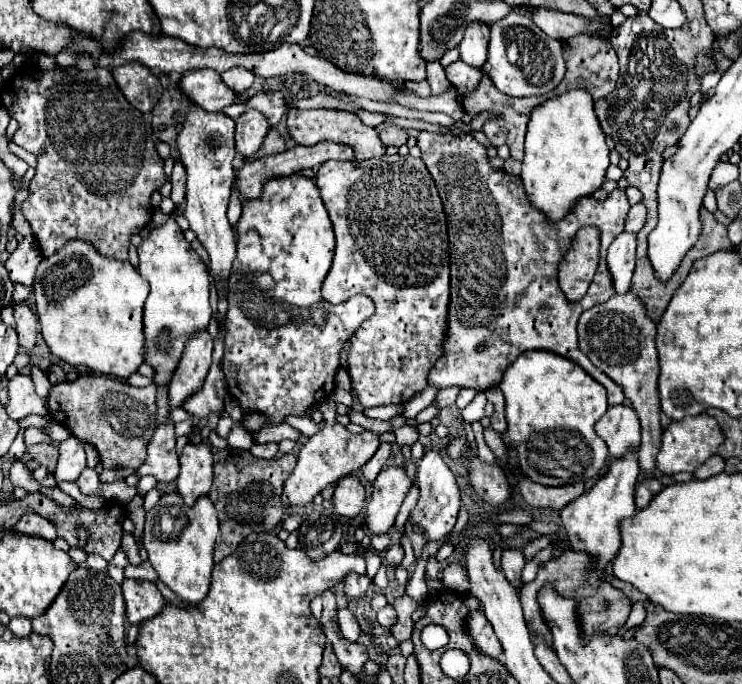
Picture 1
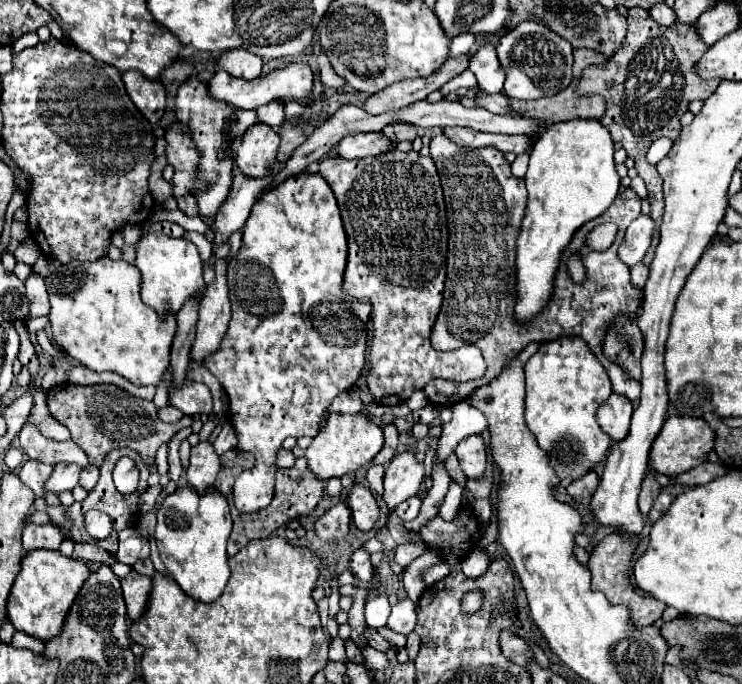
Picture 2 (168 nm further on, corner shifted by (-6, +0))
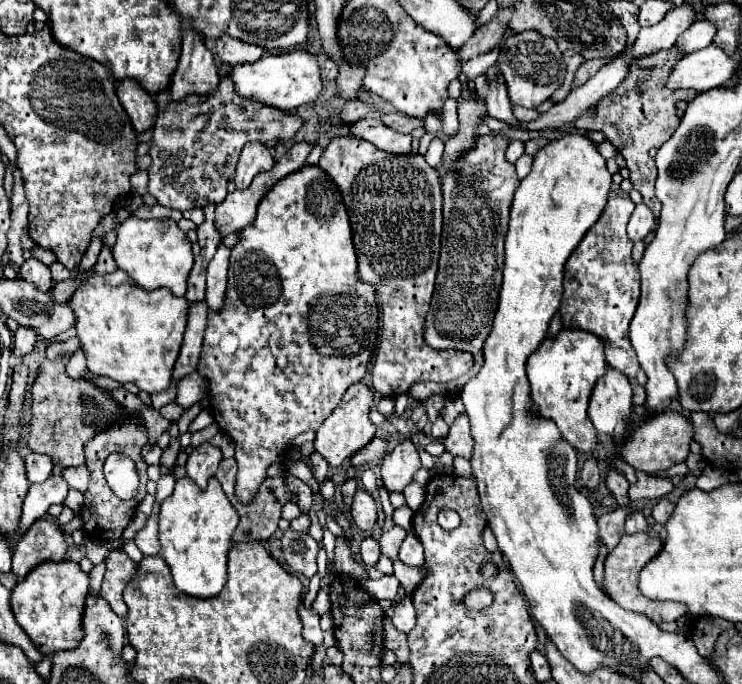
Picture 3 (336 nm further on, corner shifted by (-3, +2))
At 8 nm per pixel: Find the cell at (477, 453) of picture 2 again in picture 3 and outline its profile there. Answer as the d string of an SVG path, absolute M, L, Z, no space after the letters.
M461 414L455 418L453 426L449 428L449 436L445 438L445 448L453 454L453 456L463 456L463 458L471 458L471 450L473 450L473 438L471 438L471 430L469 430L469 420L467 414Z

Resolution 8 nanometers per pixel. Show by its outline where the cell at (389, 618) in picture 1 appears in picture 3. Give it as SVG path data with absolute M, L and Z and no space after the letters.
M405 596L395 604L395 614L393 614L393 624L401 632L411 632L415 626L415 608L411 604L411 598Z

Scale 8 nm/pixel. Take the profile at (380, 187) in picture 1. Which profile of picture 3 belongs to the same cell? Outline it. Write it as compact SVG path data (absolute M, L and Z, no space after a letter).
M335 136L329 146L323 150L319 166L335 180L335 184L339 186L349 218L351 218L351 228L353 228L353 242L355 242L355 250L357 250L357 258L359 258L359 278L365 284L371 284L381 300L381 326L378 333L379 348L375 354L375 364L373 364L373 388L375 392L379 392L381 396L399 396L405 394L409 390L411 384L419 382L419 380L433 380L433 382L449 382L453 378L459 378L461 374L465 374L471 366L473 366L473 358L467 352L461 350L435 350L431 346L425 344L423 340L423 324L425 324L425 314L429 310L429 302L431 302L431 294L433 294L433 286L435 286L435 274L437 274L437 260L439 260L439 244L441 244L441 204L443 204L443 196L441 196L441 182L439 182L439 174L437 170L433 170L431 166L427 166L425 158L421 154L389 154L383 152L379 148L375 148L371 142L367 140L359 140L357 136Z

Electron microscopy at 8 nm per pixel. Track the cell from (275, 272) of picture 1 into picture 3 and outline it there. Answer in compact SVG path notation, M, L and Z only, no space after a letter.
M305 166L303 170L297 170L291 176L285 176L279 180L267 196L261 200L257 208L257 218L239 232L239 242L231 250L231 264L229 264L229 282L227 282L227 292L225 292L225 304L221 310L209 310L207 316L207 328L205 328L205 338L203 338L203 350L199 358L197 372L207 378L209 382L209 404L215 422L219 428L229 434L235 442L235 460L239 466L237 472L237 486L235 492L237 496L247 504L253 500L257 494L261 482L265 480L267 468L285 452L291 450L291 442L297 434L307 432L307 430L317 430L325 418L335 410L339 400L343 398L345 390L363 380L367 372L367 364L373 356L375 344L377 344L377 332L379 332L379 308L377 308L377 296L373 286L365 286L359 276L357 276L357 254L353 246L353 236L351 236L351 222L347 216L347 208L343 202L343 196L337 188L337 184L331 180L331 176L319 168L319 166Z

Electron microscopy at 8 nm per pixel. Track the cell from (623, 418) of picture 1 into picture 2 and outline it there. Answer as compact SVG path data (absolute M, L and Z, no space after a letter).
M612 394L608 398L606 404L600 406L598 414L596 414L596 420L600 424L600 428L614 440L614 442L620 442L622 438L628 436L630 432L630 418L632 418L632 402L624 396L618 396L618 394Z

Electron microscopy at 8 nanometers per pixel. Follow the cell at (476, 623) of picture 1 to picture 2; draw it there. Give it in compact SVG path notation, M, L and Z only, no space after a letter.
M510 630L500 632L500 650L506 658L516 662L518 666L524 666L524 662L528 662L528 658L530 658L530 654L528 654L530 646L518 634L514 634Z

